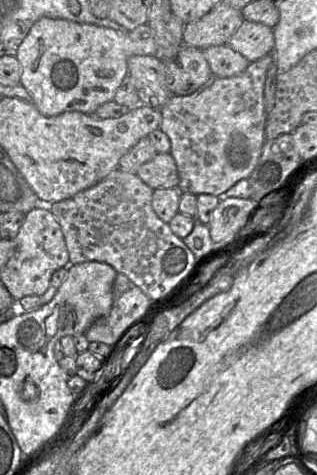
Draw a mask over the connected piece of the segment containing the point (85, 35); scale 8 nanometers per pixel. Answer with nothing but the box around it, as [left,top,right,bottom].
[16,17,156,116]

